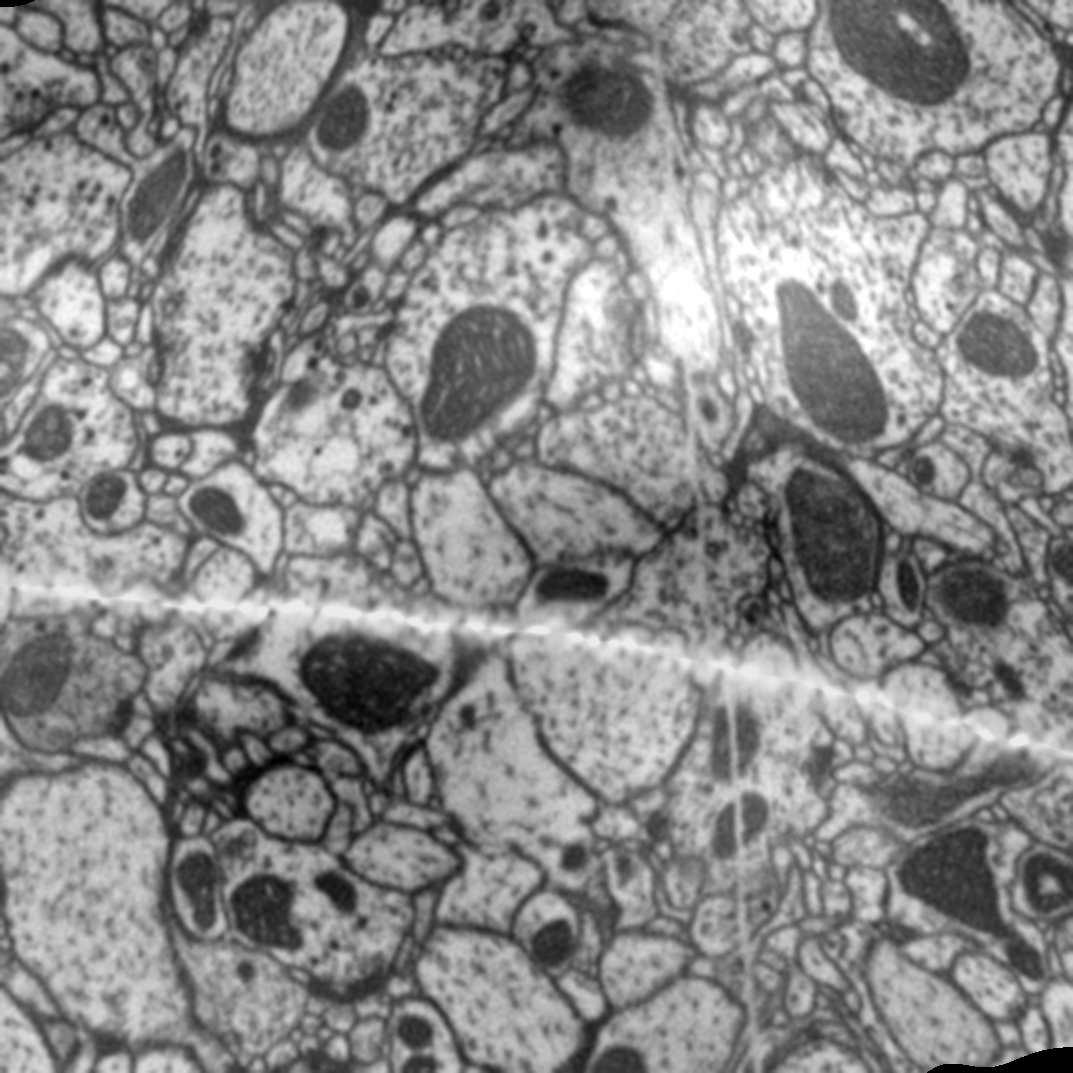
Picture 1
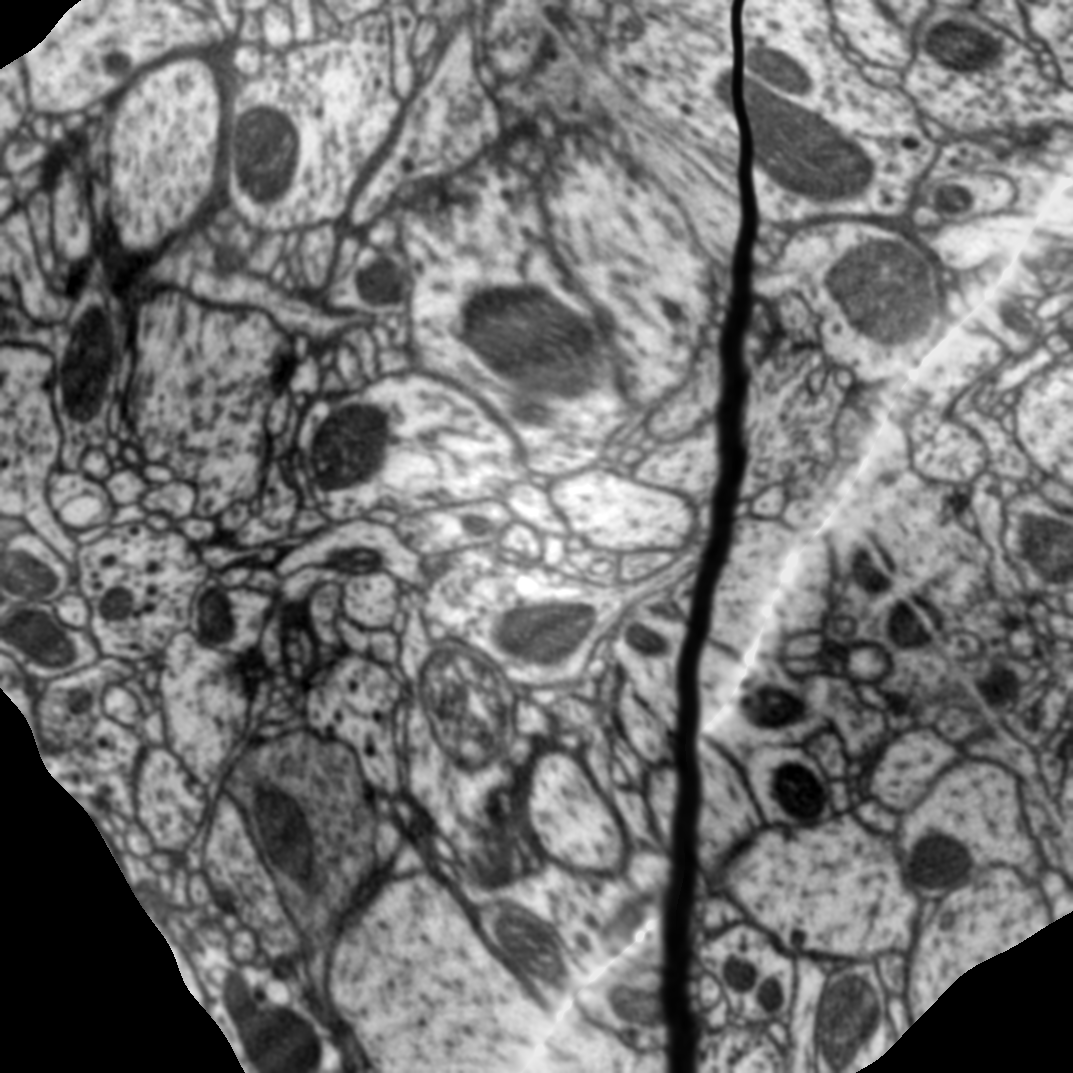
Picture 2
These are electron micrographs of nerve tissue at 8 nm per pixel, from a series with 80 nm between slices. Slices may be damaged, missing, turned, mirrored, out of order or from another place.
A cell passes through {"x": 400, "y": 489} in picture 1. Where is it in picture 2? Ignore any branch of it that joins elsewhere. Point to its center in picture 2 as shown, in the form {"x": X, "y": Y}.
{"x": 531, "y": 510}

